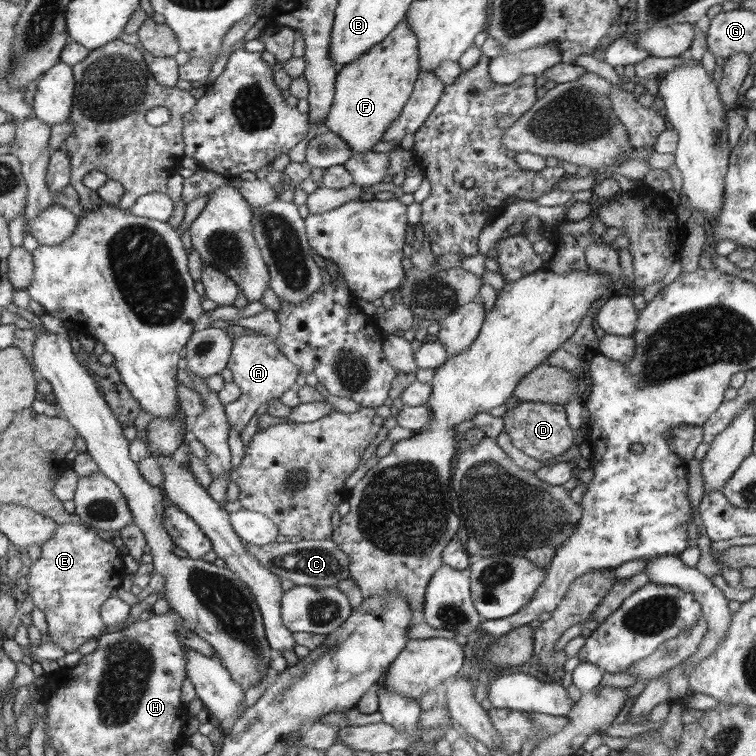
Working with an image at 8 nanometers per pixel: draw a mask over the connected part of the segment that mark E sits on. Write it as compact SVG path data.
M80 524L57 525L57 530L54 531L53 537L50 538L50 541L44 543L41 548L42 553L40 559L34 562L32 561L28 576L26 576L26 582L27 585L29 585L27 594L32 598L34 608L41 610L45 614L48 624L47 631L52 637L51 641L55 642L60 648L66 650L67 653L74 652L80 644L84 644L84 642L90 640L90 638L101 636L102 632L100 632L100 630L104 628L105 623L101 618L101 607L109 601L112 592L114 592L116 588L122 586L124 578L128 575L125 568L124 555L120 554L120 550L114 550L114 548L101 548L100 540L94 539L94 530L90 530L90 528L86 528L86 525Z

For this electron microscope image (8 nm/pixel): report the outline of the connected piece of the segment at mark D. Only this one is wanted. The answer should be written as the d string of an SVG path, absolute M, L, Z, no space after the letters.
M519 402L515 408L508 409L502 418L505 422L505 431L509 434L511 441L523 453L542 462L564 454L577 438L568 424L562 404Z

